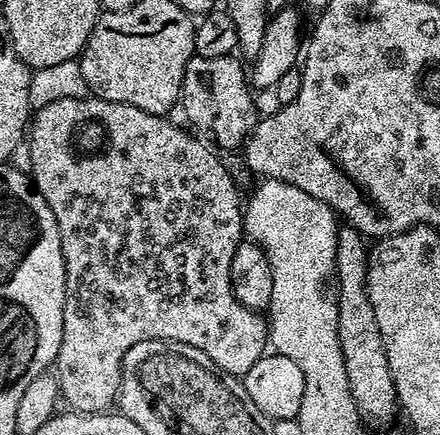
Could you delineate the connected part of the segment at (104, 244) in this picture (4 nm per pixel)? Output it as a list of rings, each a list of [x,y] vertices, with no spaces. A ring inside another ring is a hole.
[[[124,104],[123,106],[110,106],[110,120],[112,120],[112,128],[110,128],[110,136],[114,138],[116,142],[116,154],[108,156],[108,158],[100,158],[100,168],[92,168],[92,164],[82,164],[74,170],[70,168],[31,168],[30,179],[33,184],[36,185],[36,189],[42,194],[42,198],[46,202],[46,206],[50,206],[50,210],[54,214],[54,222],[58,222],[58,234],[60,235],[60,241],[62,242],[62,258],[64,259],[64,265],[66,266],[66,286],[64,287],[64,321],[62,322],[62,342],[60,343],[60,349],[56,355],[56,363],[54,365],[54,375],[56,381],[60,383],[60,394],[63,403],[67,405],[73,412],[79,413],[104,413],[109,411],[117,403],[120,395],[120,375],[124,369],[124,356],[130,350],[130,346],[138,346],[138,342],[143,340],[169,340],[170,342],[182,342],[183,344],[189,344],[194,346],[194,350],[202,350],[202,354],[206,354],[206,358],[210,358],[210,362],[214,362],[218,366],[222,366],[222,370],[226,370],[226,374],[231,376],[243,377],[246,374],[246,370],[250,370],[250,366],[254,366],[254,362],[258,362],[258,358],[265,355],[266,349],[270,344],[270,324],[267,319],[259,311],[247,308],[234,296],[234,290],[231,289],[231,259],[234,256],[236,247],[242,241],[242,232],[238,227],[238,208],[236,212],[236,193],[238,192],[237,181],[233,181],[230,184],[224,184],[224,180],[229,180],[233,176],[232,172],[229,172],[227,176],[224,176],[225,172],[220,172],[220,168],[212,168],[212,172],[216,172],[216,176],[208,176],[208,168],[204,168],[204,176],[200,176],[200,147],[205,145],[203,139],[197,138],[191,131],[179,128],[176,124],[171,124],[168,118],[164,116],[155,116],[150,114],[146,110],[138,110],[138,106],[130,106]]]

